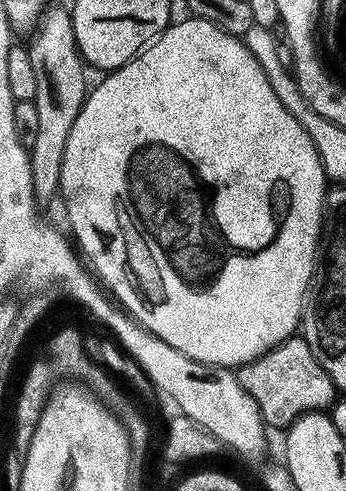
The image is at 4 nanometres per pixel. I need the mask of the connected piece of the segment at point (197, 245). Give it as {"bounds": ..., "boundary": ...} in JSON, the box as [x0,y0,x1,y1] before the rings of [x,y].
{"bounds":[58,18,326,369],"boundary":[[[187,18],[181,23],[173,22],[163,33],[157,35],[135,59],[131,59],[129,63],[122,65],[118,70],[105,74],[101,78],[104,80],[97,87],[95,84],[89,90],[84,100],[84,107],[78,113],[78,117],[74,121],[74,129],[70,129],[70,137],[66,141],[66,153],[62,161],[58,195],[60,199],[64,198],[64,211],[68,214],[69,225],[72,226],[73,236],[71,235],[71,238],[74,240],[79,254],[86,260],[87,266],[94,272],[95,278],[107,288],[111,298],[127,314],[131,315],[147,331],[154,333],[162,341],[166,341],[166,345],[178,349],[178,353],[186,353],[186,357],[190,357],[194,361],[236,369],[249,363],[250,360],[258,358],[262,353],[266,353],[271,347],[277,347],[283,339],[289,338],[295,332],[292,331],[295,327],[297,330],[301,326],[304,295],[308,291],[312,270],[316,268],[316,244],[320,241],[320,222],[324,220],[326,176],[322,161],[318,157],[318,149],[314,149],[314,141],[310,141],[310,133],[306,133],[306,129],[302,129],[302,125],[298,125],[298,121],[294,121],[294,113],[290,113],[290,109],[286,109],[286,105],[282,105],[282,101],[278,101],[278,93],[274,93],[274,89],[270,89],[270,81],[266,77],[266,73],[262,73],[262,65],[258,65],[254,53],[250,53],[250,49],[246,49],[243,38],[226,33],[222,29],[210,25],[210,21],[205,19]]]}

